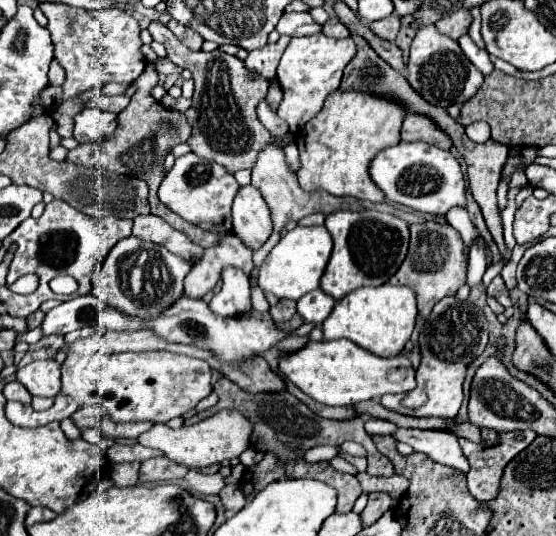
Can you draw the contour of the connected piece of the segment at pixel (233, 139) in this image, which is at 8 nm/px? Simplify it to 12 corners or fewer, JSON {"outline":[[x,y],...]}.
{"outline":[[153,41],[193,73],[191,151],[229,173],[273,141],[255,113],[269,81],[219,49]]}

